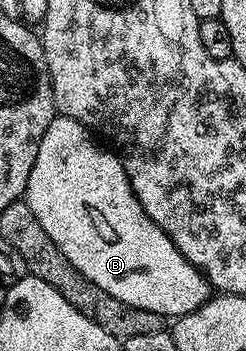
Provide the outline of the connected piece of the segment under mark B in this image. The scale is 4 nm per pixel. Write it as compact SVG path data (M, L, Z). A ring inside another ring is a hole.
M60 115L54 116L53 122L47 127L47 131L39 143L39 155L35 155L35 167L31 167L31 175L27 179L27 187L25 188L23 199L31 207L31 215L35 215L35 219L39 219L39 224L43 227L43 231L47 231L47 235L51 235L51 243L55 243L55 247L59 247L59 251L63 251L63 255L67 255L67 259L71 259L75 271L87 275L87 279L91 279L91 283L95 283L95 287L103 287L103 291L109 292L110 295L115 295L115 299L123 299L123 303L131 303L131 307L143 307L143 311L155 311L160 317L166 319L176 319L195 311L211 296L209 280L182 255L179 247L175 247L175 243L171 243L169 234L164 233L149 218L147 211L143 211L143 207L127 179L120 156L112 148L109 148L110 150L104 149L103 146L96 145L93 140L95 140L94 134L75 119Z

